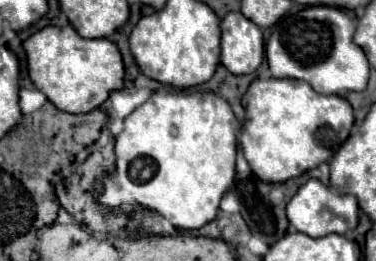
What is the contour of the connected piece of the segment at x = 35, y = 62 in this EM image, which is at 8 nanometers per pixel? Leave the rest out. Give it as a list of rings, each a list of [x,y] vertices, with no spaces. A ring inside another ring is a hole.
[[[49,25],[49,27],[37,31],[35,35],[31,35],[23,43],[23,47],[27,51],[27,65],[29,65],[31,81],[61,111],[89,113],[89,111],[97,109],[99,105],[103,105],[113,91],[119,91],[123,87],[123,75],[125,75],[123,59],[121,59],[121,53],[119,53],[117,45],[109,39],[85,39],[71,25],[67,29]]]

